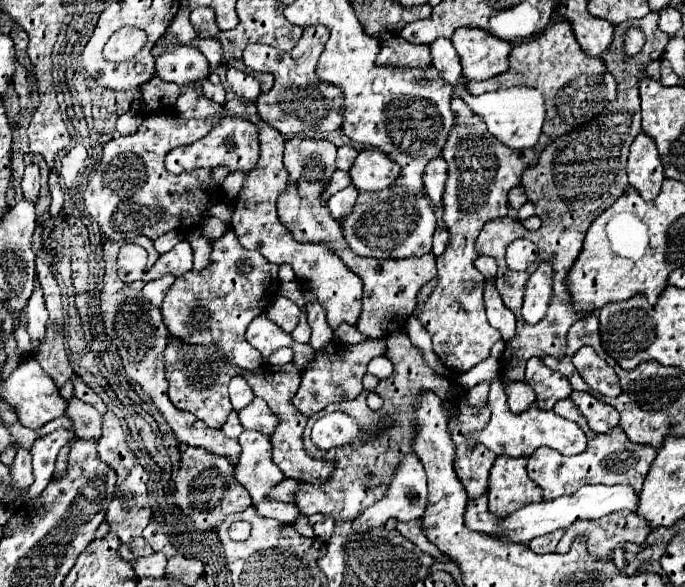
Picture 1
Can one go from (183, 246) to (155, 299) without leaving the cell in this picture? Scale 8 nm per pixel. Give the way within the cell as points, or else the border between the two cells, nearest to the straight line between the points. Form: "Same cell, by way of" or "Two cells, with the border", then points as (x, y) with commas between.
Two cells, with the border (145, 282), (159, 279), (163, 274), (166, 273), (173, 273), (177, 278)

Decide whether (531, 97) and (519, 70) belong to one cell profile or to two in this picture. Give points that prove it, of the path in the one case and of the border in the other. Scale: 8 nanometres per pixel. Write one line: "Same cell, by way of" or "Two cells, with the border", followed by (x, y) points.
Two cells, with the border (465, 80), (466, 91), (475, 96), (496, 91), (496, 89), (501, 89), (502, 87), (537, 87), (545, 99), (543, 132)

